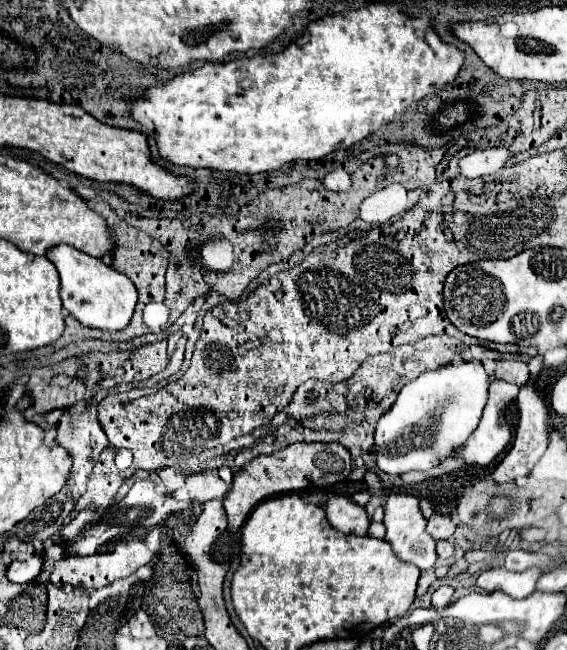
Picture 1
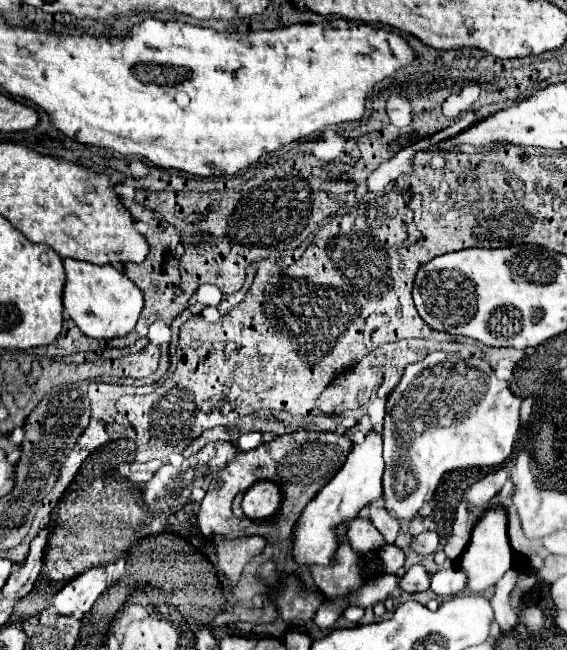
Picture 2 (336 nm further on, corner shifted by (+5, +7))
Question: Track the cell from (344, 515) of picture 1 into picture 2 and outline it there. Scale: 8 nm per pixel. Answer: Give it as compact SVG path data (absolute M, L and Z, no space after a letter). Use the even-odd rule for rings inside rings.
M362 517L352 519L346 527L346 535L348 535L348 541L350 541L352 549L358 555L382 549L386 545L380 531L372 525L370 519L362 519Z

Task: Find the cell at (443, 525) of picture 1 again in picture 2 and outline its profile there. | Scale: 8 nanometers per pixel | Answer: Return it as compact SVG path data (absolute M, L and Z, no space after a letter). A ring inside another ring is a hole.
M416 517L416 519L412 519L410 521L410 535L420 535L420 533L424 533L424 531L428 531L430 527L432 527L432 519L430 517Z

